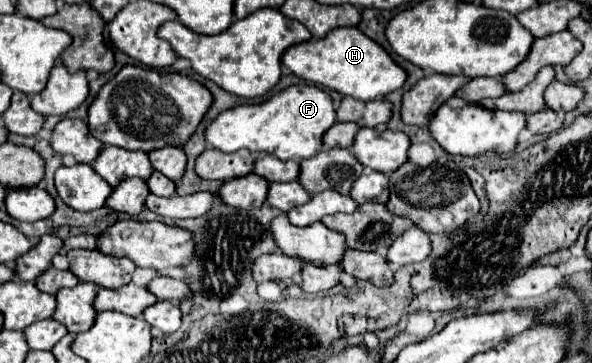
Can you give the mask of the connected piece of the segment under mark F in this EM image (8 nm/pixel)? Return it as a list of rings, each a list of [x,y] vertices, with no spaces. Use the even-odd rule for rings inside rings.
[[[296,84],[260,104],[240,104],[222,112],[206,126],[206,142],[222,152],[246,148],[250,152],[268,152],[280,160],[312,158],[322,150],[322,136],[336,122],[332,98],[314,84]]]

